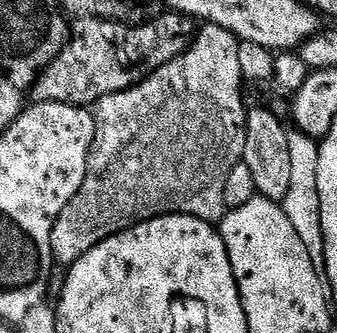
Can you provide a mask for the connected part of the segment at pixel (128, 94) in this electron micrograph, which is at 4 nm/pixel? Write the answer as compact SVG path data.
M204 24L197 31L196 38L192 46L187 48L178 58L174 58L166 66L162 66L152 76L132 88L122 90L118 94L110 94L102 98L94 106L94 115L96 118L96 133L92 143L92 153L88 156L88 173L74 198L62 210L62 214L54 222L52 231L52 259L57 265L71 266L82 258L94 246L106 242L106 238L117 236L119 232L130 230L147 220L153 220L159 216L193 216L199 220L205 220L213 226L219 225L223 220L225 212L229 211L226 206L226 181L230 179L230 170L238 166L244 159L246 150L246 118L248 117L249 105L244 104L244 84L246 77L242 74L242 61L238 58L240 53L241 41L228 28L214 26L213 24Z

